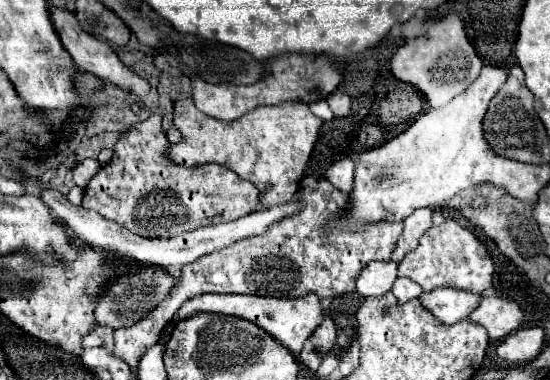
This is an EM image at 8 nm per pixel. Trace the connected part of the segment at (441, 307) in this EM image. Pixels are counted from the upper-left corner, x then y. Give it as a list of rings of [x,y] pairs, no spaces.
[[[443,287],[443,289],[433,289],[429,293],[421,293],[419,301],[439,321],[453,325],[453,323],[469,317],[469,313],[473,309],[477,309],[481,297],[483,297],[481,293]]]

